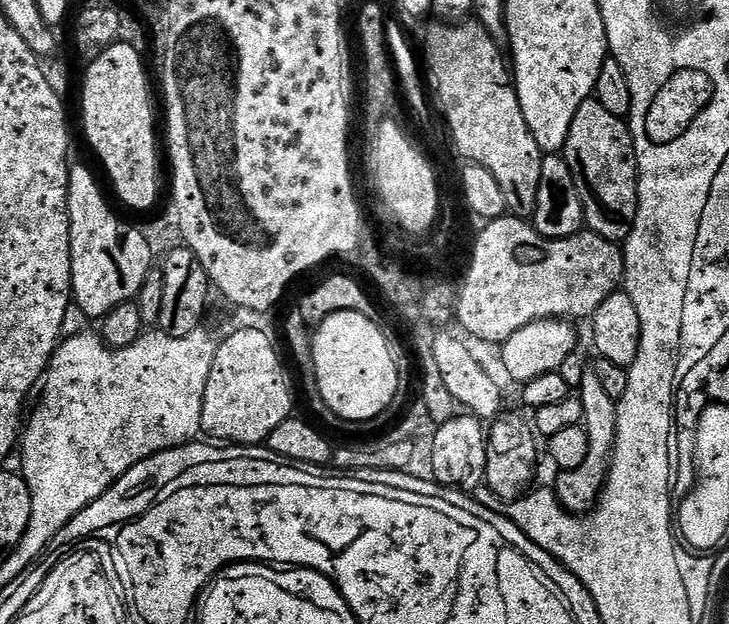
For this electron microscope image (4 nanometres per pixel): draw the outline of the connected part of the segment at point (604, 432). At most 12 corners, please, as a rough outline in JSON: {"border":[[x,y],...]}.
{"border":[[592,374],[578,388],[590,438],[586,462],[561,471],[567,511],[597,507],[616,447],[617,401]]}

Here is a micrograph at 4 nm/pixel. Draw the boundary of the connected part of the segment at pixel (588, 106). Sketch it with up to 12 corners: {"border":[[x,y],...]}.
{"border":[[596,99],[562,155],[585,225],[627,240],[640,209],[631,127]]}

